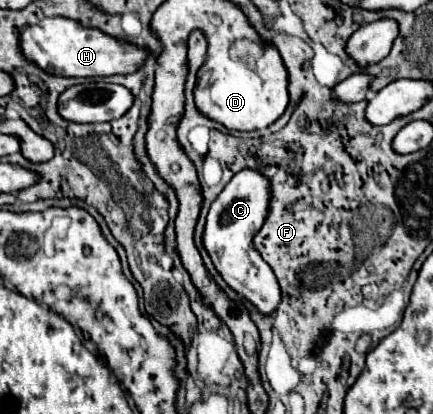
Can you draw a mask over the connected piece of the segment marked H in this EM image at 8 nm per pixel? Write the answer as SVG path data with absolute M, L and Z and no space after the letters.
M45 17L35 25L23 27L19 35L19 47L25 59L29 59L41 71L61 77L99 77L133 73L147 57L147 51L141 47L133 47L115 37L109 37L99 29L81 27L73 19L65 17Z

